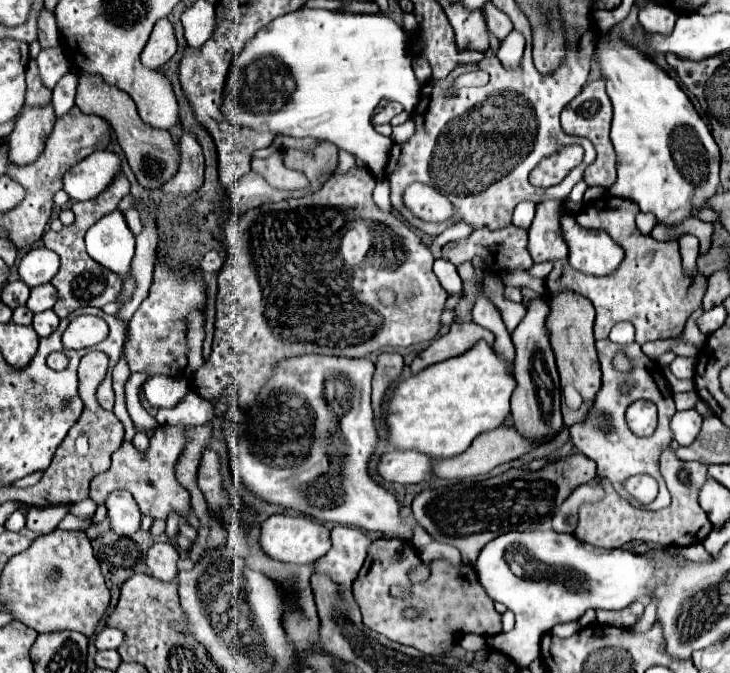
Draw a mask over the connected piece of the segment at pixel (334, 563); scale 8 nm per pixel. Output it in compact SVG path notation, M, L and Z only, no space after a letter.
M335 526L331 530L333 546L319 560L317 572L327 572L339 586L349 588L359 574L367 556L367 549L375 540L353 526Z

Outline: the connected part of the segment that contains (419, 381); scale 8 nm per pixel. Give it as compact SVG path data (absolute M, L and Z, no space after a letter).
M479 340L469 352L457 358L433 364L419 376L403 380L391 396L387 416L389 440L399 450L381 456L377 466L379 476L399 484L427 480L433 474L435 460L465 452L475 436L501 426L503 420L509 418L509 398L515 386L517 382L511 374L509 362L485 340Z

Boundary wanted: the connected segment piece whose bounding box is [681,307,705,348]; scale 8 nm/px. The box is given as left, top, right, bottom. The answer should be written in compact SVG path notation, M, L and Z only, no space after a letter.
M702 307L699 310L695 310L693 314L691 314L691 318L687 320L687 326L685 326L685 330L683 330L683 334L681 334L681 338L683 340L687 340L687 342L691 342L691 344L695 344L697 348L701 348L703 346L703 342L705 342L705 336L699 332L699 328L697 328L697 318L703 314L704 310Z

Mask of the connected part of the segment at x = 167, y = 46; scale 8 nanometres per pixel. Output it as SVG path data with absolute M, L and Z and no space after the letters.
M163 18L155 24L155 28L151 32L151 38L141 52L141 64L157 70L163 64L167 64L173 58L175 52L177 52L177 42L175 42L173 26L167 18Z

